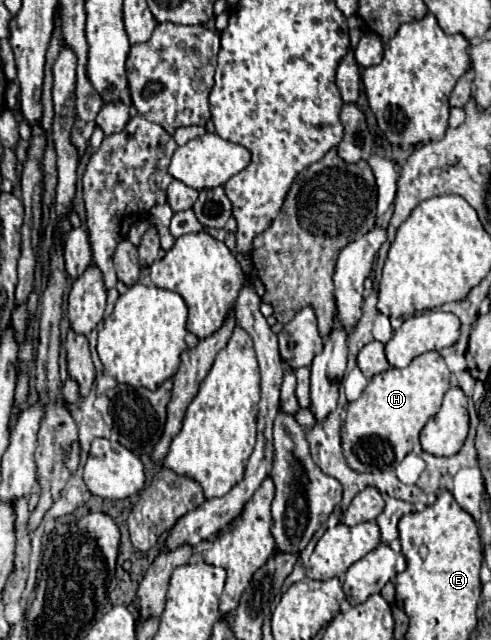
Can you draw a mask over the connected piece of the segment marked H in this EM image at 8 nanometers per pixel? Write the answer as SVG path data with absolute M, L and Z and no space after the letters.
M424 352L418 358L414 358L406 368L388 368L382 374L376 374L362 396L346 406L346 420L342 424L342 450L344 456L356 472L378 472L378 470L394 470L400 460L414 448L418 442L420 430L424 424L440 410L442 398L450 388L450 370L444 362L444 358L434 352Z

